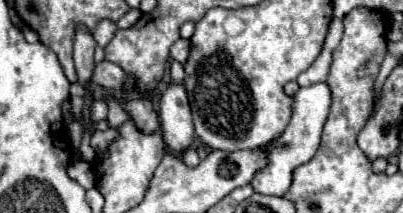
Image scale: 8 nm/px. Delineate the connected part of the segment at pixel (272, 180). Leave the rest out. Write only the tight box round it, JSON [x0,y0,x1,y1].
[252,82,332,196]

